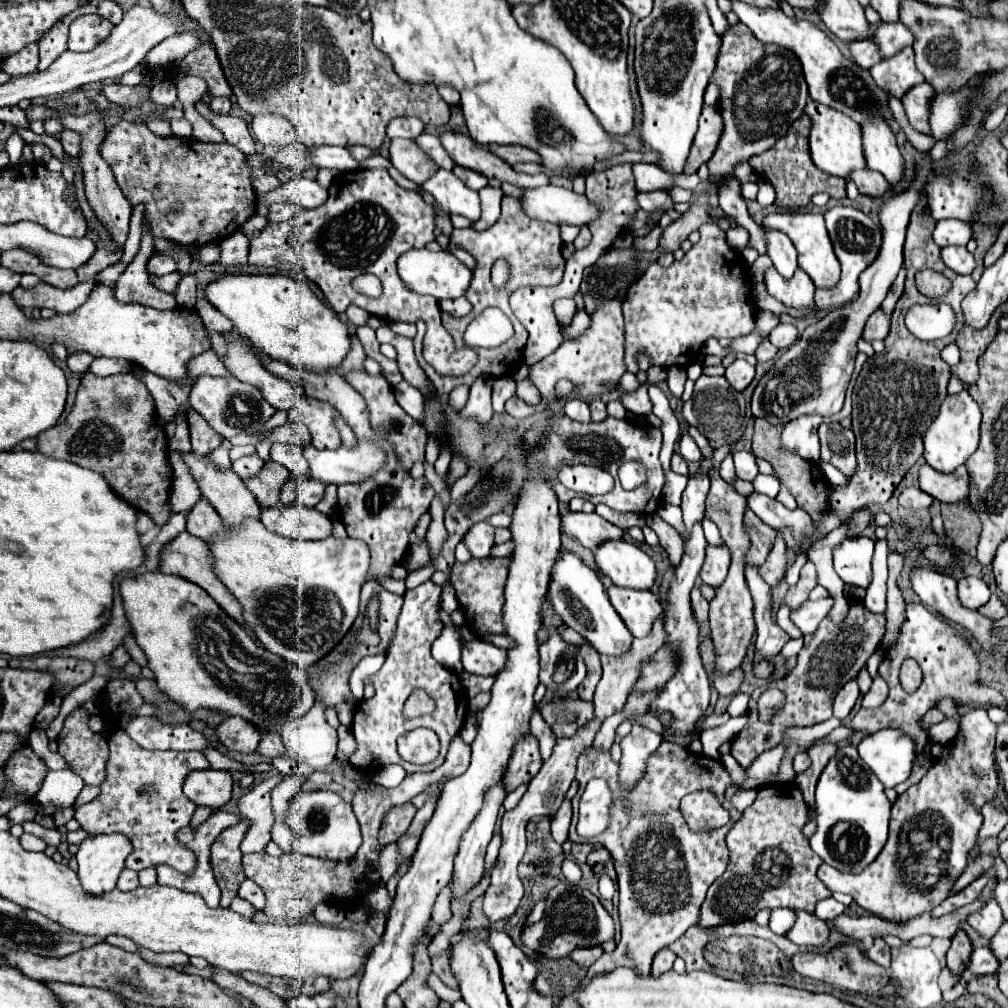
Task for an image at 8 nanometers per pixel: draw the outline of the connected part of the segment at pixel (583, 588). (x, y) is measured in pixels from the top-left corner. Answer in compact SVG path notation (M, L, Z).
M563 553L557 557L551 573L549 593L551 593L551 603L555 611L563 617L565 625L575 629L579 635L583 635L599 653L619 657L631 649L635 637L627 631L623 619L619 619L617 611L611 607L603 583L595 575L595 571L583 565L583 561L577 555Z

